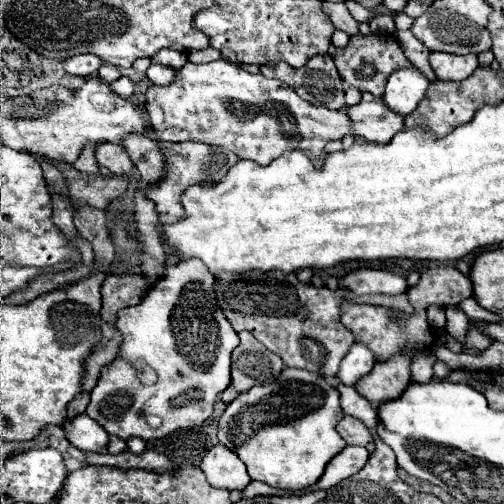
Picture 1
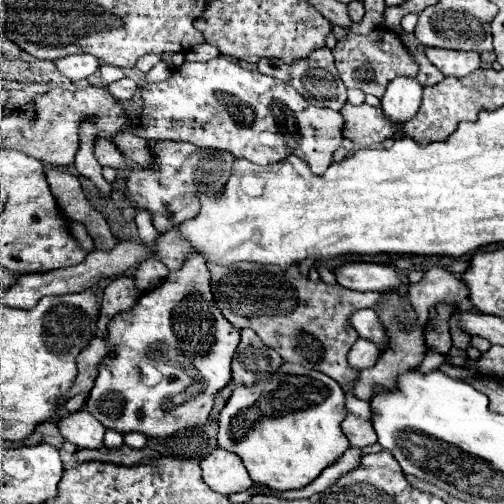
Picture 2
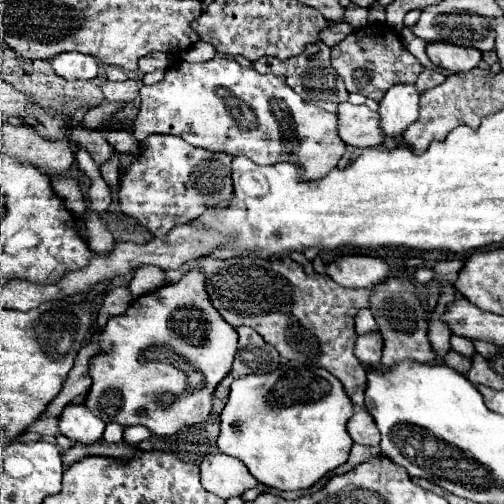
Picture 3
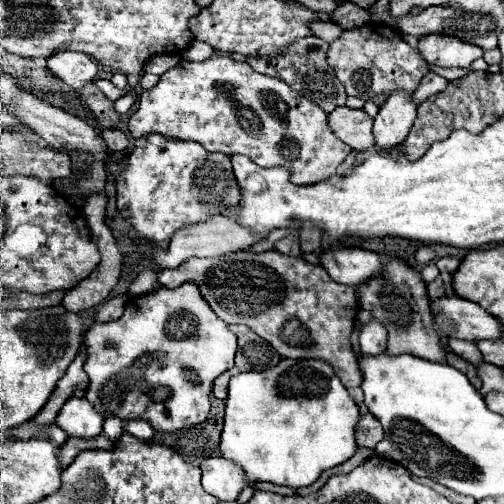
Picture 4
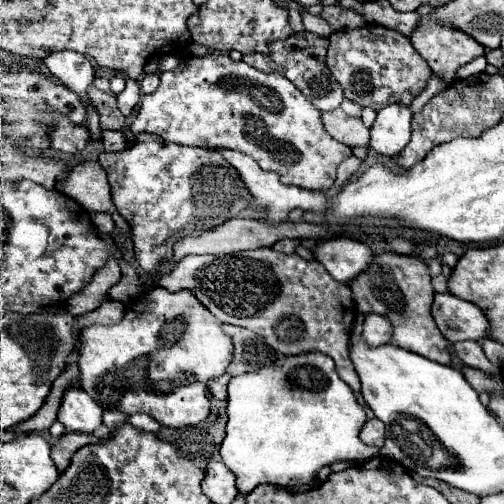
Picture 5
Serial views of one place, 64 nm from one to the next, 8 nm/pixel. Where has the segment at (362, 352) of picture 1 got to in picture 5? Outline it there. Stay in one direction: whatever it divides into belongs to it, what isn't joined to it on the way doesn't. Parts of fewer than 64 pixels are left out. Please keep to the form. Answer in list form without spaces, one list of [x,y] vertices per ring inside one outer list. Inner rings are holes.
[[[376,314],[366,316],[362,338],[370,348],[378,348],[378,346],[388,344],[390,336],[392,336],[392,324],[388,324],[386,318],[376,316]]]

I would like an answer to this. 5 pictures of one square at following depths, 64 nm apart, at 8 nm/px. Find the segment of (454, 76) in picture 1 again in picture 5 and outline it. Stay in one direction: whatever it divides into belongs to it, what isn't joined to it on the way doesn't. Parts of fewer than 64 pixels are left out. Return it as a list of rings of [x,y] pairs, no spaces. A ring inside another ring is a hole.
[[[434,22],[420,24],[410,40],[418,54],[428,62],[432,72],[448,84],[454,82],[454,72],[460,66],[484,54],[484,46],[480,46],[464,32],[450,26],[440,28],[440,24]]]

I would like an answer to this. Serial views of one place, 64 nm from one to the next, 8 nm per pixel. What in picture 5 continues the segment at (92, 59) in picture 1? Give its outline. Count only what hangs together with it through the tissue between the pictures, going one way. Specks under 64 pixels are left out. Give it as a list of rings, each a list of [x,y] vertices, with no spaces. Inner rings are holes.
[[[62,50],[62,52],[52,52],[44,58],[46,68],[72,92],[76,92],[80,98],[86,96],[88,86],[94,80],[94,66],[78,52],[72,50]]]

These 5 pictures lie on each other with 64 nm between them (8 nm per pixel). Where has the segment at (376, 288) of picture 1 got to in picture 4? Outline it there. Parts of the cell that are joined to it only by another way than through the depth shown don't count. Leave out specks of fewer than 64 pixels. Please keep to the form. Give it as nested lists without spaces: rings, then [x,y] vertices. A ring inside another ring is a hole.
[[[332,246],[322,254],[322,266],[338,284],[358,288],[382,270],[378,254],[360,248]]]

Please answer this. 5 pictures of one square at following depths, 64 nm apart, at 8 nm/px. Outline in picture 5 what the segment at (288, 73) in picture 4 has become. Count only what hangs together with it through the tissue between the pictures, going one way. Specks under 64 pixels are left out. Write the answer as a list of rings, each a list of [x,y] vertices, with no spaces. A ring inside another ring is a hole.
[[[304,30],[286,40],[270,44],[270,54],[246,54],[244,62],[254,66],[260,72],[266,72],[266,74],[278,72],[286,76],[316,108],[320,108],[322,112],[328,112],[338,108],[344,102],[344,90],[340,88],[340,82],[332,76],[332,72],[328,72],[328,66],[324,64],[326,50],[328,50],[326,38],[320,38]]]

